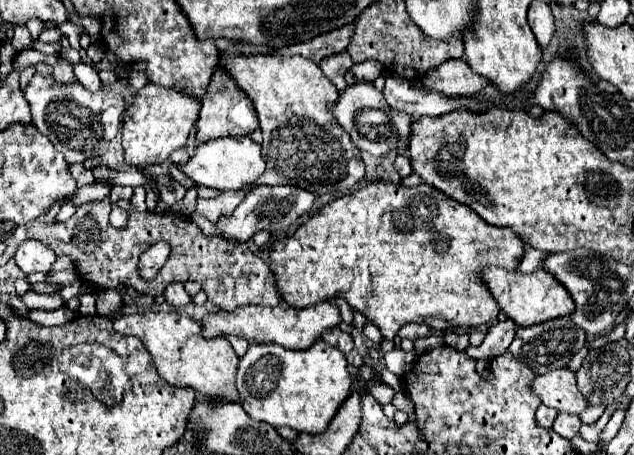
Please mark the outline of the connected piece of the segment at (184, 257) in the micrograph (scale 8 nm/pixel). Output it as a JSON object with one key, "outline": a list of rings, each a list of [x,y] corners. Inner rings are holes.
{"outline":[[[110,197],[102,199],[102,201],[88,201],[84,205],[80,205],[76,209],[76,213],[66,221],[66,223],[34,223],[28,227],[28,237],[46,243],[56,257],[70,257],[72,263],[76,265],[78,275],[84,279],[86,287],[92,289],[118,289],[120,285],[124,287],[132,287],[138,295],[146,293],[146,295],[162,295],[166,285],[174,283],[174,281],[196,281],[202,285],[202,289],[208,293],[208,301],[224,311],[234,311],[238,307],[244,305],[280,305],[282,297],[276,289],[276,279],[274,273],[270,269],[270,265],[266,265],[250,247],[248,243],[242,241],[230,241],[224,235],[204,235],[202,229],[188,217],[180,217],[180,215],[158,215],[158,213],[136,213],[128,201],[118,201],[118,207],[122,207],[128,213],[128,223],[122,229],[116,229],[110,225],[108,215],[112,211],[112,201]],[[158,241],[166,241],[170,245],[170,257],[166,261],[166,265],[156,273],[156,277],[152,281],[142,279],[142,275],[138,273],[138,259],[140,255],[154,243]]]}

